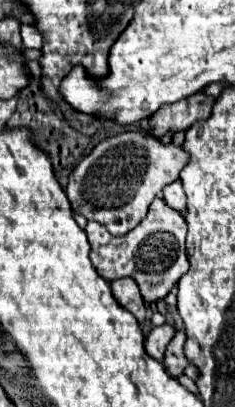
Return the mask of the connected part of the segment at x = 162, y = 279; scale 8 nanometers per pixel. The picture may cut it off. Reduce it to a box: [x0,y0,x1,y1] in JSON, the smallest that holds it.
[85,200,189,302]

